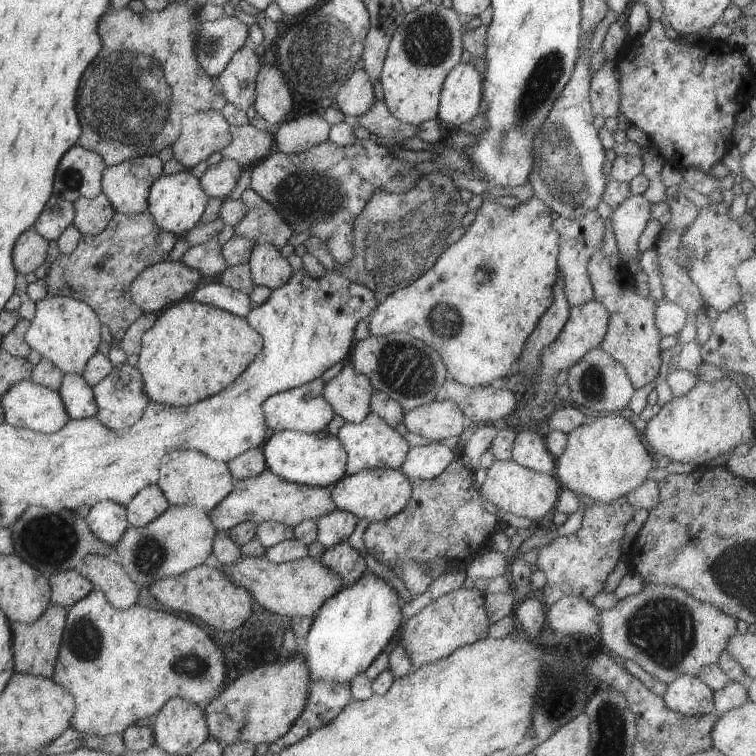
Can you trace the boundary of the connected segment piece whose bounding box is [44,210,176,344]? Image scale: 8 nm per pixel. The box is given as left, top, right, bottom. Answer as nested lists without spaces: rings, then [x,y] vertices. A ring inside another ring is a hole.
[[[149,211],[130,214],[117,213],[109,219],[107,226],[96,235],[81,235],[75,250],[70,255],[61,255],[51,263],[51,268],[44,277],[46,291],[49,296],[73,297],[89,305],[95,312],[100,324],[108,326],[113,343],[119,342],[129,325],[142,313],[137,305],[130,299],[128,293],[129,283],[147,267],[167,258],[167,252],[176,242],[176,236],[162,231],[155,226]]]

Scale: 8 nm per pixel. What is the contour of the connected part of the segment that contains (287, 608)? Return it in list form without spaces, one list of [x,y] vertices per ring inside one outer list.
[[[265,555],[255,558],[250,556],[239,557],[234,563],[228,565],[217,564],[213,561],[210,561],[210,563],[234,585],[246,589],[252,600],[255,600],[261,608],[289,618],[291,616],[308,616],[311,618],[324,600],[327,600],[345,586],[341,576],[338,577],[331,569],[325,567],[322,562],[319,562],[318,558],[312,559],[309,556],[279,564],[273,564]]]

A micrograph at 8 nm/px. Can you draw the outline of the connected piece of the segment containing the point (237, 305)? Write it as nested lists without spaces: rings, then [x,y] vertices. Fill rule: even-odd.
[[[207,282],[194,290],[190,296],[198,303],[230,312],[244,319],[253,307],[251,299],[244,292],[236,291],[219,282]]]

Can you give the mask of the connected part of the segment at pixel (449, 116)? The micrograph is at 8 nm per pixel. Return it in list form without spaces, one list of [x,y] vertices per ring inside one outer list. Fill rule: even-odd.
[[[471,62],[457,63],[442,82],[438,121],[459,126],[471,120],[482,103],[482,78]]]

